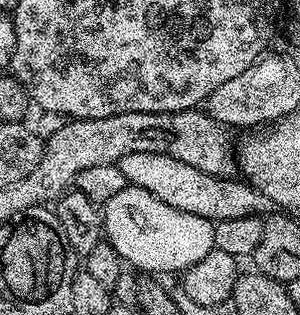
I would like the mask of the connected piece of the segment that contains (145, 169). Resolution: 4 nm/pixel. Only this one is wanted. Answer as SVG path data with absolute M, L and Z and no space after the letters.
M162 153L124 155L118 166L131 186L154 193L158 201L166 201L166 205L174 205L174 209L182 209L182 213L194 213L198 217L219 221L250 215L264 217L277 210L276 203L270 201L266 193L247 181L202 173L202 169L194 169L194 165L186 165L186 161L171 159Z

